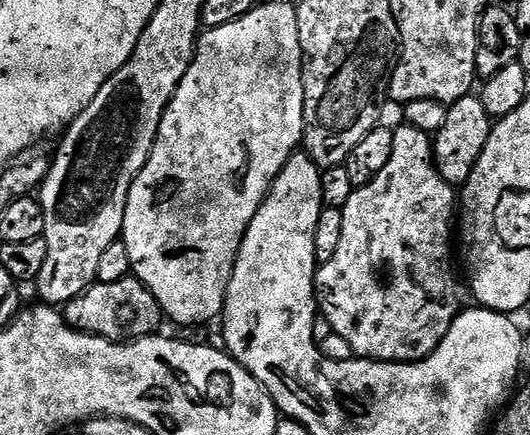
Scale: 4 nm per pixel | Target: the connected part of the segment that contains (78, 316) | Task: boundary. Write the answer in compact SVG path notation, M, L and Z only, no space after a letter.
M130 274L119 282L99 284L94 282L86 292L71 298L63 306L65 321L75 332L88 332L91 336L101 336L104 340L132 342L152 336L163 321L159 302L142 280Z

